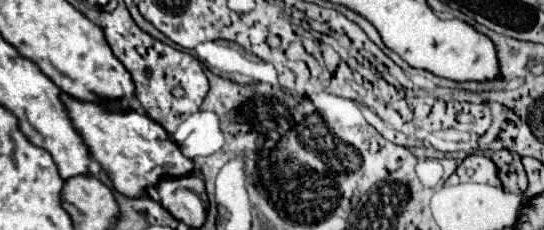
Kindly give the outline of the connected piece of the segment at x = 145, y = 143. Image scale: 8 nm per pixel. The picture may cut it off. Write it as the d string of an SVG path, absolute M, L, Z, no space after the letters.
M60 94L68 116L82 136L90 158L96 160L110 176L114 188L130 198L138 198L146 192L148 186L158 184L162 176L184 176L194 170L194 164L178 152L178 146L170 140L168 132L150 120L146 114L136 110L130 112L112 112L96 102L82 102L68 94Z

